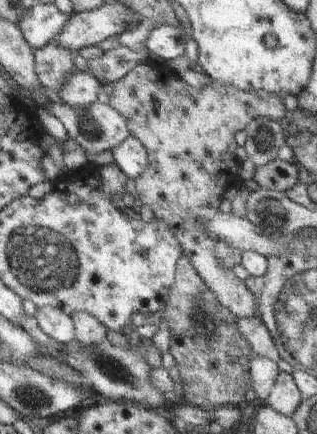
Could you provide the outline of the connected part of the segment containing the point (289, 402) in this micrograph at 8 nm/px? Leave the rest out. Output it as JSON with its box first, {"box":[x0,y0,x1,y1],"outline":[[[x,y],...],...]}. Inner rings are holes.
{"box":[266,371,301,417],"outline":[[[279,371],[276,375],[274,385],[270,389],[270,394],[266,397],[266,405],[273,411],[285,417],[290,417],[301,401],[301,395],[296,390],[292,377]]]}

